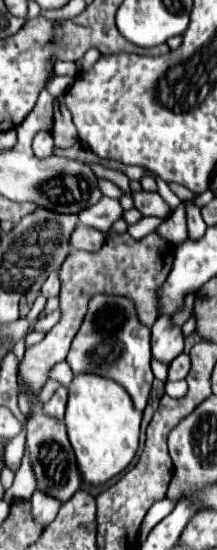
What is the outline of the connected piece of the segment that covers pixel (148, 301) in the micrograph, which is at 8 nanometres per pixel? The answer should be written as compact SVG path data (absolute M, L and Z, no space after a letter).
M157 231L149 233L143 239L133 239L129 233L109 233L107 243L97 251L97 253L89 253L89 251L71 251L69 259L65 259L65 263L59 269L59 281L61 281L61 295L59 295L59 307L61 307L61 319L57 321L57 325L45 335L45 339L27 349L25 351L25 359L19 367L19 371L25 377L25 383L31 389L31 397L33 399L41 387L47 381L47 373L49 369L63 361L69 353L69 345L73 341L73 337L77 335L85 311L87 311L87 303L95 293L107 293L107 295L125 295L129 299L133 299L135 307L137 307L137 315L141 319L141 323L145 323L147 327L153 325L153 297L159 285L163 285L165 277L169 275L171 267L173 267L173 243L165 241Z

